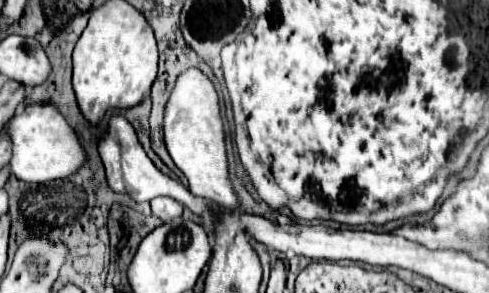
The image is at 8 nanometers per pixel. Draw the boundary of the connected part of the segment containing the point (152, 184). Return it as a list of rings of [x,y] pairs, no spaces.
[[[113,115],[109,119],[109,125],[107,125],[107,131],[103,133],[101,141],[99,141],[99,155],[103,159],[103,165],[105,165],[105,171],[107,171],[107,181],[111,185],[113,191],[117,193],[127,193],[131,195],[135,201],[151,201],[159,195],[169,195],[173,197],[175,201],[187,205],[193,213],[197,215],[207,215],[213,207],[203,201],[203,199],[197,199],[189,193],[189,189],[185,189],[179,181],[173,181],[171,177],[163,175],[155,165],[153,161],[147,157],[147,153],[143,151],[137,135],[135,135],[135,129],[133,125],[123,117],[123,115]]]

